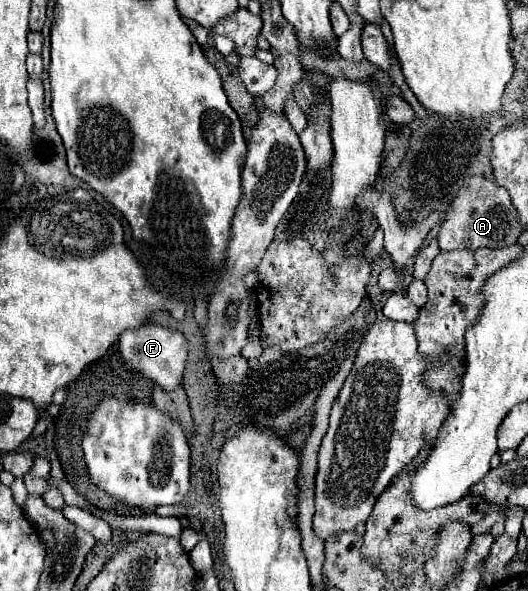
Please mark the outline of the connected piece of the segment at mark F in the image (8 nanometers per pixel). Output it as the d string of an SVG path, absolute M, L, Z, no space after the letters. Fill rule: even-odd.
M143 325L139 329L127 329L119 339L119 353L127 365L139 371L143 377L153 381L165 391L173 391L183 381L187 365L187 339L181 331L173 331L161 325Z

